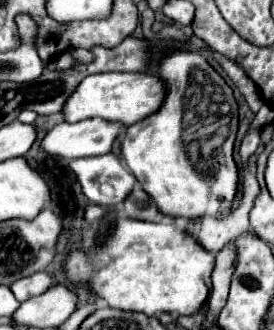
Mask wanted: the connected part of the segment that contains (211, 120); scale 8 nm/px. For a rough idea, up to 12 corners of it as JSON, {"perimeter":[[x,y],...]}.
{"perimeter":[[198,52],[168,54],[122,158],[164,216],[222,218],[238,104]]}

